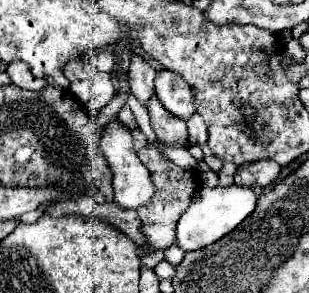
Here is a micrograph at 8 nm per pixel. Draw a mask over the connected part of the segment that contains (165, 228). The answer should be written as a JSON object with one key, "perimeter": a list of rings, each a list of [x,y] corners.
{"perimeter":[[[152,144],[144,146],[138,152],[138,158],[142,162],[150,162],[148,164],[150,178],[156,184],[156,196],[152,198],[152,204],[148,204],[144,208],[138,208],[138,216],[142,220],[142,232],[146,234],[150,246],[164,250],[170,244],[174,244],[174,240],[176,240],[176,220],[180,218],[184,208],[188,208],[192,194],[198,190],[198,182],[196,182],[196,178],[190,170],[184,170],[184,168],[176,166],[174,162],[168,162],[168,158],[162,158],[160,150]]]}

